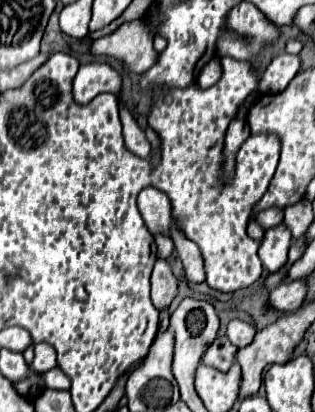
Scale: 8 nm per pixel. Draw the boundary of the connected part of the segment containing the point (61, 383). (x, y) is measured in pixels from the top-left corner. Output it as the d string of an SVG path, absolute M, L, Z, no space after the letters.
M52 368L50 372L42 374L44 382L48 388L52 390L69 390L70 389L70 378L60 370L60 368Z

